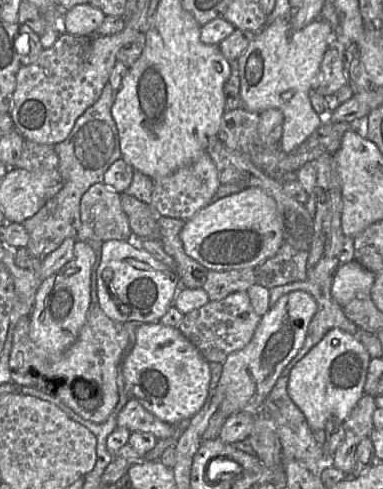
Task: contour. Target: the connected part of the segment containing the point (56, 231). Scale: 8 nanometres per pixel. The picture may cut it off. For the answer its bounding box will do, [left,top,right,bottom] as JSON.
[22,81,122,291]

